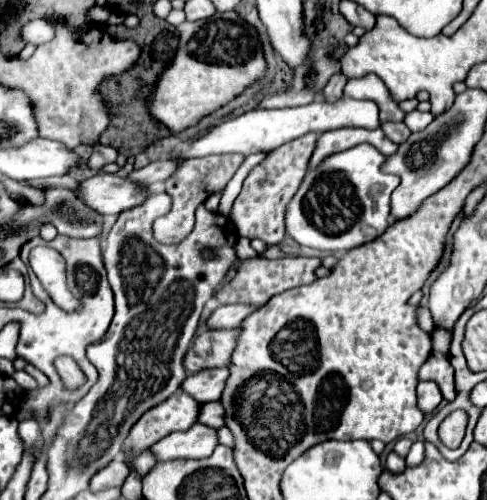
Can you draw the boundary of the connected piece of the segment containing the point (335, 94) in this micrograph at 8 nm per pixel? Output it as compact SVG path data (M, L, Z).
M333 74L331 80L327 82L327 86L321 90L321 98L327 100L327 102L333 102L333 100L339 100L343 96L343 86L345 86L347 78L343 74Z

